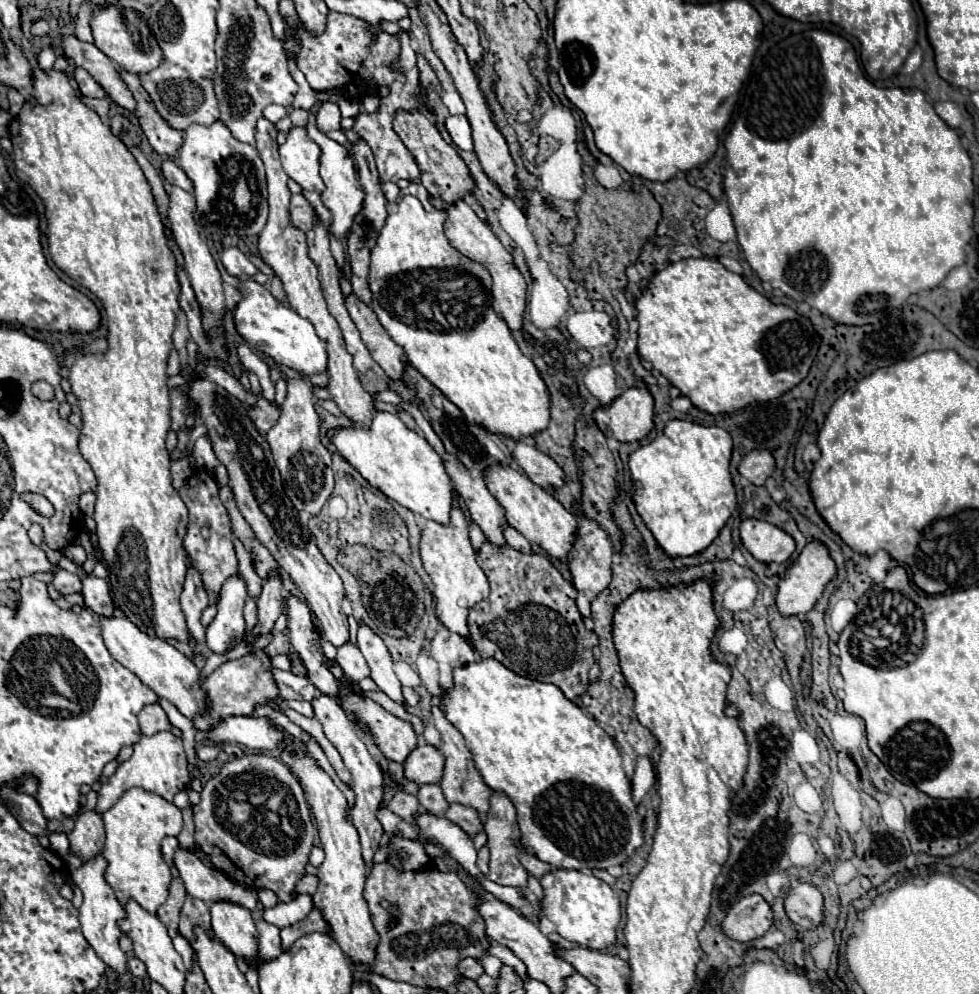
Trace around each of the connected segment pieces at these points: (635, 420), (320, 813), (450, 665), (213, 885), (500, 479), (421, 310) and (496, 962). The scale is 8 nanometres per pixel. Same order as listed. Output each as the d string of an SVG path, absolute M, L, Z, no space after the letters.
M636 387L626 389L610 405L594 411L594 423L598 425L598 429L606 437L614 437L620 443L632 443L632 441L644 439L654 427L652 417L654 417L654 401L652 401L650 393L646 389L636 389Z
M292 741L292 755L280 755L280 761L292 771L292 775L300 781L306 803L310 807L310 813L316 821L318 833L320 833L320 843L326 853L324 863L318 867L318 889L314 893L314 905L322 909L324 919L330 925L332 937L338 941L342 951L348 955L350 963L362 961L362 963L372 963L374 961L374 949L378 943L378 933L370 921L370 911L368 905L362 897L364 889L364 877L366 877L366 867L364 859L360 853L360 839L354 823L348 819L352 809L344 797L344 793L336 787L332 777L318 765L314 757L304 753L302 745L298 741Z
M440 627L432 639L430 655L436 659L440 667L440 687L448 689L452 687L452 669L476 661L474 647L470 639L448 631L446 627Z
M176 847L174 865L180 873L180 879L184 881L188 895L202 899L206 903L226 899L226 901L240 903L248 909L256 907L258 901L256 889L246 887L244 883L238 883L216 869L206 867L192 851L184 847Z
M490 467L490 471L482 471L482 477L486 479L486 487L494 491L498 503L502 503L508 525L520 531L528 541L538 543L544 551L548 551L548 555L566 563L574 543L574 531L578 527L576 515L566 511L550 493L512 467Z
M412 195L408 197L402 197L402 201L398 203L396 211L388 215L386 219L386 225L384 229L380 231L380 237L376 241L376 245L372 247L370 251L370 291L372 291L372 311L376 313L380 325L388 331L388 335L408 351L408 361L410 365L414 365L432 385L436 385L464 415L466 419L470 419L472 423L478 423L482 427L486 427L488 431L496 433L496 435L510 435L512 439L518 439L520 435L536 435L540 431L544 431L548 427L548 421L550 421L550 397L546 393L546 383L544 379L540 379L540 373L534 365L534 361L530 357L526 357L520 347L516 345L516 341L512 339L510 335L510 329L508 325L504 323L504 319L492 309L492 279L490 279L490 273L478 265L478 263L472 263L468 257L460 255L456 249L450 247L446 235L444 235L444 219L446 219L446 213L444 211L424 211L420 201Z
M484 955L484 957L480 957L478 959L480 963L482 963L482 967L484 967L484 973L488 973L490 977L498 977L498 973L500 973L500 967L502 967L502 963L500 963L500 959L496 959L496 957L492 957L492 955Z

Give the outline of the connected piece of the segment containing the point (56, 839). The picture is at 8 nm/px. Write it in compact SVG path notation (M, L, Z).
M54 833L50 835L50 849L58 855L64 857L68 853L68 837L64 833Z

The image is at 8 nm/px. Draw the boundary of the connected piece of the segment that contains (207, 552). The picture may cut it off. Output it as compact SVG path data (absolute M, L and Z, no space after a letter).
M204 469L200 471L200 475L202 475L202 481L198 479L198 473L196 473L178 491L180 499L188 507L188 527L182 539L182 547L188 555L190 565L198 567L198 573L202 575L202 583L206 583L206 591L214 601L218 601L218 591L222 589L222 583L230 579L230 575L238 575L238 559L232 545L230 517L218 497L218 483Z

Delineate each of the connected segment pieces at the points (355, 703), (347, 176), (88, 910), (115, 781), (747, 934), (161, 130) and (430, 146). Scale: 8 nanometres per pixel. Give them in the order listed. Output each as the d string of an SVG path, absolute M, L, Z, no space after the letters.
M346 675L338 681L338 687L342 687L342 699L338 699L338 703L350 715L350 719L352 721L362 719L362 723L366 723L366 727L370 727L370 731L374 731L374 743L378 743L378 751L386 759L396 761L396 763L404 763L408 753L418 745L418 739L416 739L416 733L414 733L412 725L408 721L402 721L396 715L388 713L378 703L374 703L370 697L366 697L362 691L358 691L354 687L354 683L350 679L346 679Z
M324 91L319 92L317 95L317 101L309 112L308 135L320 145L322 149L322 157L320 157L320 177L326 185L326 189L322 191L322 203L324 207L332 213L332 223L328 227L330 235L334 235L338 241L344 241L348 237L348 231L354 223L354 217L358 215L358 211L362 211L362 203L364 203L364 191L358 183L358 175L356 175L356 169L354 169L354 163L352 163L352 157L348 153L346 147L342 147L340 143L328 139L318 127L316 127L316 113L321 104L326 101L337 103L342 97L341 93L337 91Z
M100 855L100 857L88 861L84 867L76 869L72 879L84 893L84 903L78 909L82 935L90 943L90 947L96 951L96 955L116 973L116 977L120 977L126 971L126 957L118 947L118 935L122 935L122 931L118 929L118 919L124 917L124 909L118 903L118 899L116 899L114 891L110 889L110 885L104 881L104 867L106 867L106 861Z
M160 731L152 737L142 735L142 739L134 745L134 755L128 761L120 763L118 771L112 775L108 785L102 785L98 789L98 803L96 803L94 811L106 813L122 797L122 793L132 787L142 787L146 791L152 791L152 793L172 801L178 791L188 787L188 783L190 783L190 773L188 773L182 739L174 737L170 731Z
M746 895L740 899L720 923L722 931L730 939L740 943L750 943L756 937L762 937L772 925L772 909L760 895Z
M122 71L122 81L126 83L126 87L130 87L130 91L134 95L134 101L136 101L134 117L138 119L152 149L160 155L176 157L176 151L182 145L182 131L170 129L164 123L164 119L156 113L154 105L150 103L148 93L144 91L144 87L140 85L140 79L136 75L130 75L130 71Z
M396 111L394 115L394 131L410 151L412 159L418 163L420 169L420 181L428 189L428 193L442 197L448 203L454 203L462 199L466 193L472 191L474 181L468 175L468 169L464 161L458 157L456 149L450 147L434 127L434 123L420 111Z

